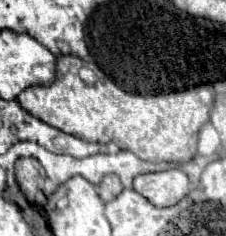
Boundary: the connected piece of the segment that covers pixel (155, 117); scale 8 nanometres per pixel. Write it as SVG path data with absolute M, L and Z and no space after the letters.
M60 55L56 61L56 79L52 85L32 85L24 89L16 101L20 107L38 117L40 121L70 133L84 141L96 141L96 143L116 143L120 149L126 149L134 153L136 157L152 163L170 161L170 163L184 163L190 161L196 155L196 139L202 123L208 121L210 113L210 101L206 101L200 95L200 89L192 91L172 91L162 95L138 95L138 93L126 93L120 89L112 79L93 62L87 62L80 57L72 55Z

